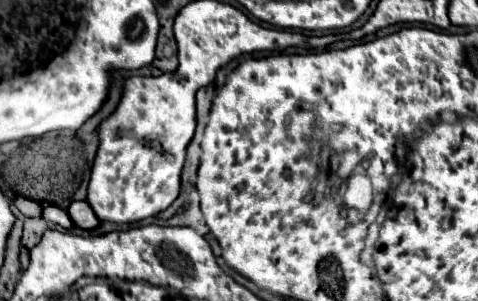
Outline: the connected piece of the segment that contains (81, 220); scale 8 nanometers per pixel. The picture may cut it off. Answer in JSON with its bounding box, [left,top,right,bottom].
[68,201,100,229]

